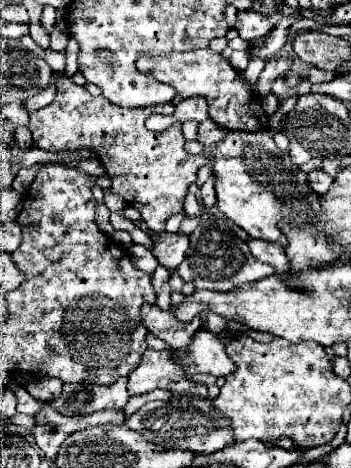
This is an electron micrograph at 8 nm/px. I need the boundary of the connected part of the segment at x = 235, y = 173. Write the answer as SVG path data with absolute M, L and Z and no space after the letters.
M229 132L219 144L211 150L213 156L213 176L215 176L215 194L217 194L217 208L223 216L233 220L237 226L241 226L251 238L267 240L285 244L283 234L279 232L279 220L291 220L295 224L301 224L319 208L319 194L315 194L307 184L307 174L301 172L297 166L291 164L289 154L271 154L265 148L259 146L257 132Z

